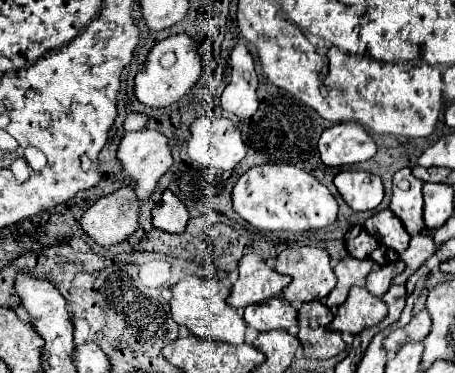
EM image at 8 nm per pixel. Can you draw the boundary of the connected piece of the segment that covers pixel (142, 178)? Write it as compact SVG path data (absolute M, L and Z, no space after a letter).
M141 130L141 132L125 132L119 148L117 148L117 160L121 162L121 170L125 178L131 180L131 186L139 200L147 200L157 184L157 180L171 168L173 158L171 150L167 146L167 138L157 130Z

